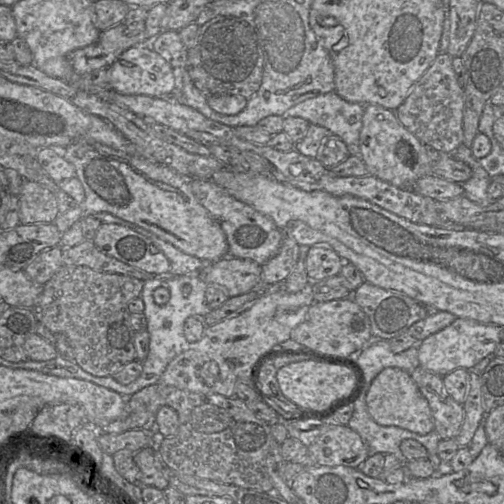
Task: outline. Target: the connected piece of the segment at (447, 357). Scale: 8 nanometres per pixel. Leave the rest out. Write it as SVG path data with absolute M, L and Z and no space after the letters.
M457 318L449 326L418 342L419 364L439 376L445 376L458 368L470 369L483 358L492 355L501 341L500 326Z

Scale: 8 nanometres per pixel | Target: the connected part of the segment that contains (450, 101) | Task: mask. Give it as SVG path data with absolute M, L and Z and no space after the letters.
M440 52L394 111L399 122L428 148L451 154L463 144L464 93L452 65L453 56Z

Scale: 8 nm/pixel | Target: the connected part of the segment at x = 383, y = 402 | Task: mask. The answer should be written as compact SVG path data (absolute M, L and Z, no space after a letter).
M399 368L383 369L367 389L365 402L370 416L379 425L396 426L420 435L434 430L434 419L428 401L410 374Z

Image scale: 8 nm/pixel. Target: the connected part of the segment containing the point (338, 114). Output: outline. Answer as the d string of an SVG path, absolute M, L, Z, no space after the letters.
M333 91L319 94L292 106L283 117L303 118L310 124L326 128L331 134L338 136L347 145L350 155L359 157L359 135L362 128L363 114L363 105L348 102Z

